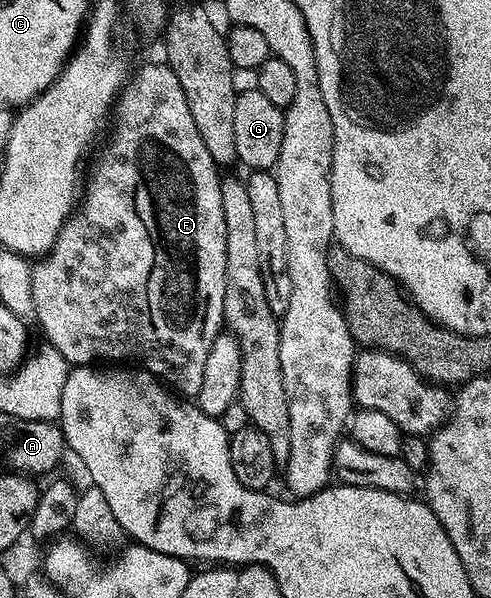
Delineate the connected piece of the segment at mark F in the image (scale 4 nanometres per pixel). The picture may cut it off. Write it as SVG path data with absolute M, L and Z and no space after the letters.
M159 63L146 65L137 73L115 100L110 142L99 155L94 174L85 178L80 204L50 252L33 262L33 318L48 344L64 355L67 366L126 363L131 357L135 366L147 369L159 382L194 399L204 380L208 350L224 329L222 177L196 131L176 71Z

